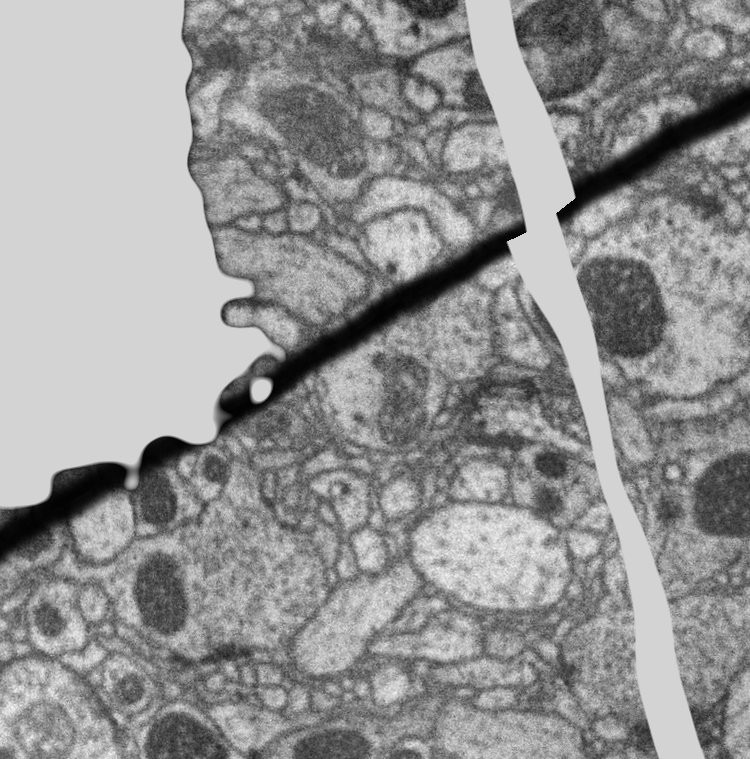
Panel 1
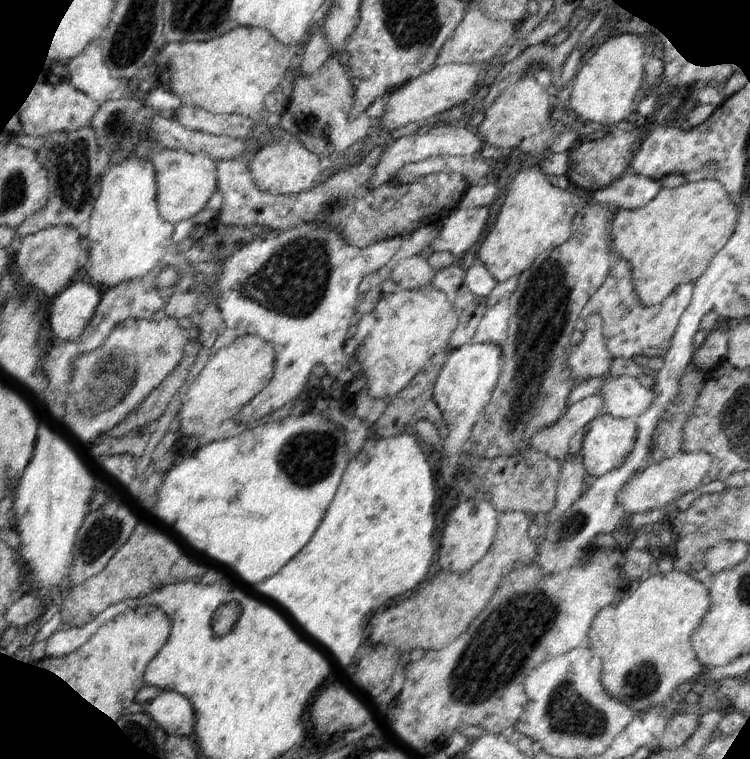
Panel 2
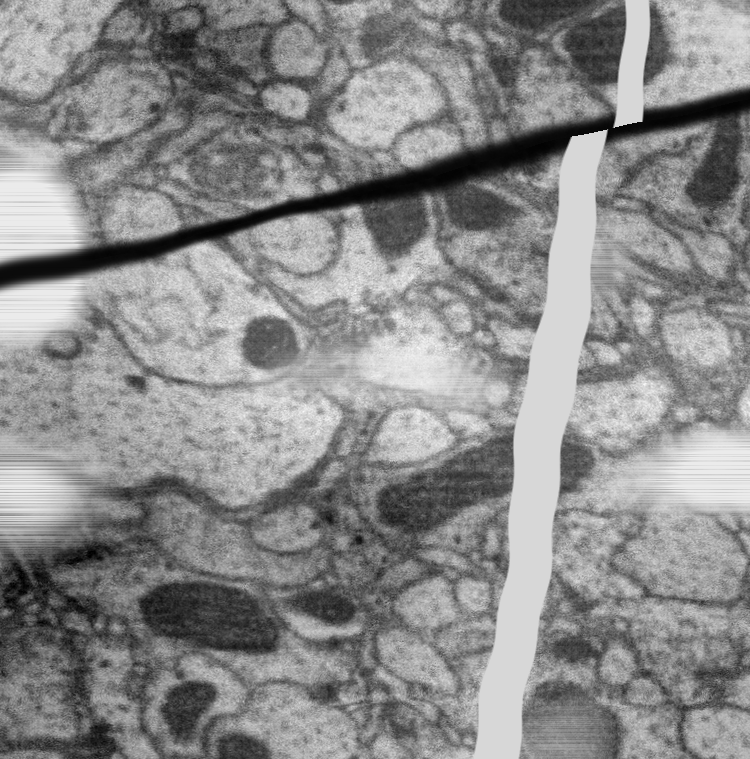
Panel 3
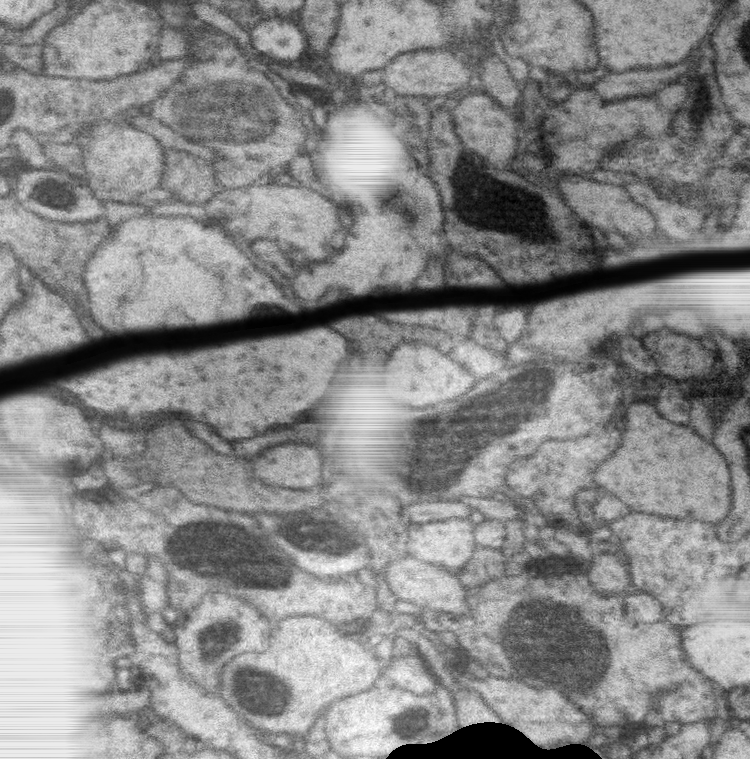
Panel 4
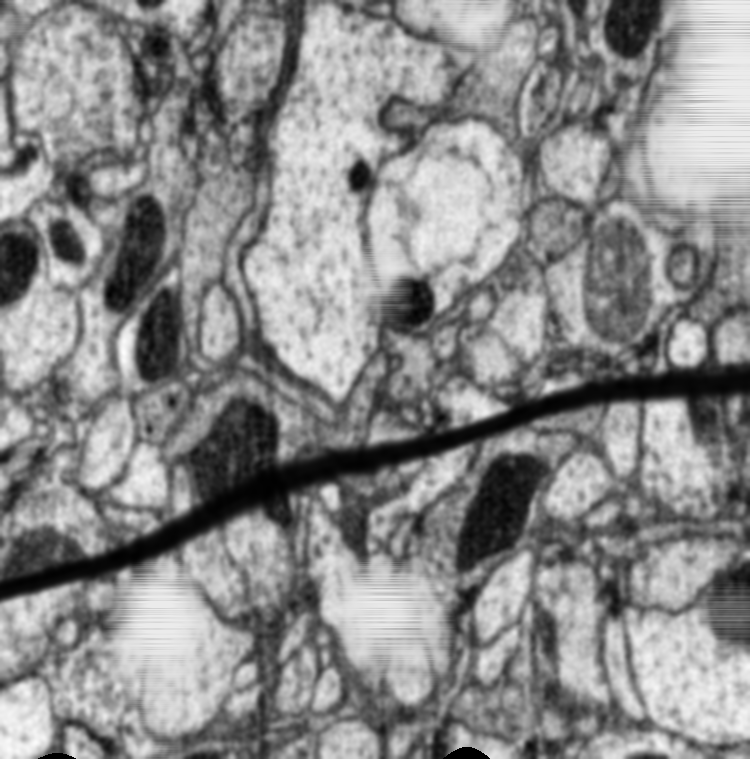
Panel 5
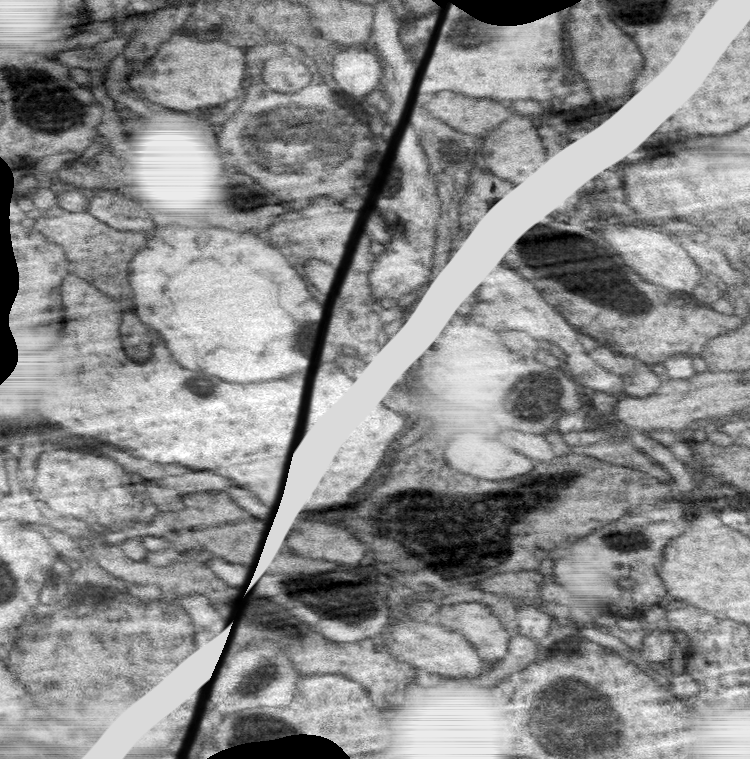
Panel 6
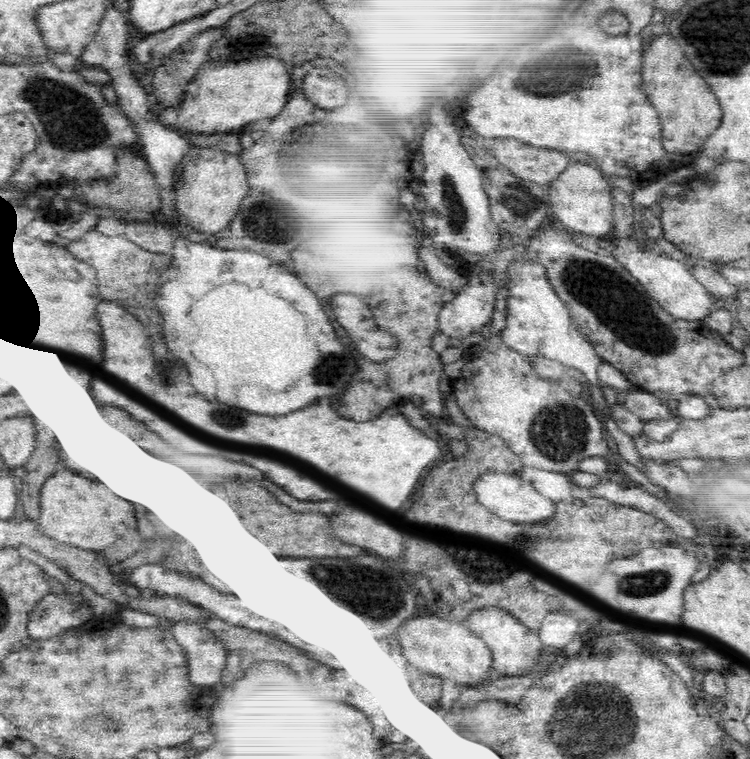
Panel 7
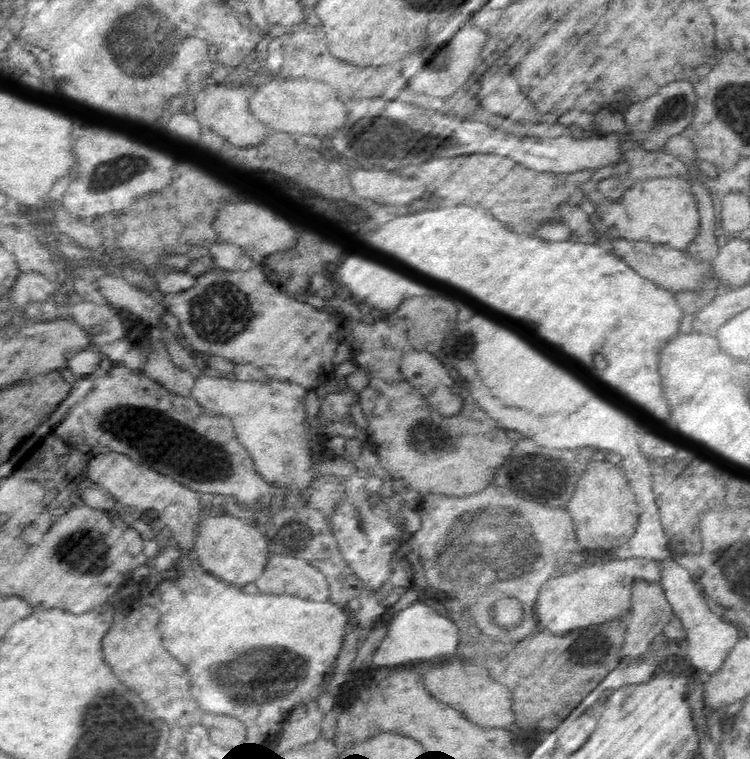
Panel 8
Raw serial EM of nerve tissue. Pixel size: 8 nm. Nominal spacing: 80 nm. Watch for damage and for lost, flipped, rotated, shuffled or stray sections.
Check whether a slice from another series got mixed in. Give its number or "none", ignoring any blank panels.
1

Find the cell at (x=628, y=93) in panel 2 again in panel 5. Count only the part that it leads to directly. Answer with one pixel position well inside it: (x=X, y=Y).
(x=350, y=753)

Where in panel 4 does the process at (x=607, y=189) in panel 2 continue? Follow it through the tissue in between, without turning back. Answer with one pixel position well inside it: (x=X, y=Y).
(x=671, y=403)

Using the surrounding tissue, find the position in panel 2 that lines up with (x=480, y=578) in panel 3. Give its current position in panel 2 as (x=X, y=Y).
(x=619, y=388)

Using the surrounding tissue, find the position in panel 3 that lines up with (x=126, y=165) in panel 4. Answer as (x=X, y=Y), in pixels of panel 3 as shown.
(x=140, y=221)

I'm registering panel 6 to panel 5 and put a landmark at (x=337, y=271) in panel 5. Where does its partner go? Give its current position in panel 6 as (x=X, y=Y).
(x=287, y=416)

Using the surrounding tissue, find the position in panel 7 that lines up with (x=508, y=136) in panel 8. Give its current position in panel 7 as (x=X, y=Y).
(x=211, y=605)

